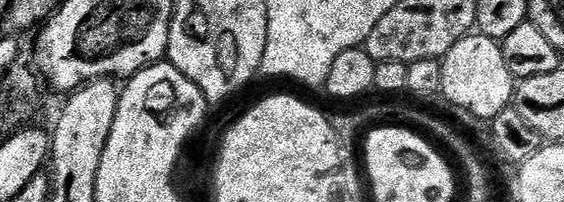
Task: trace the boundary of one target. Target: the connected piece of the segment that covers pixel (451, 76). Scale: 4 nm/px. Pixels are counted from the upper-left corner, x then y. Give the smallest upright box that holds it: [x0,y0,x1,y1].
[440,33,514,121]

